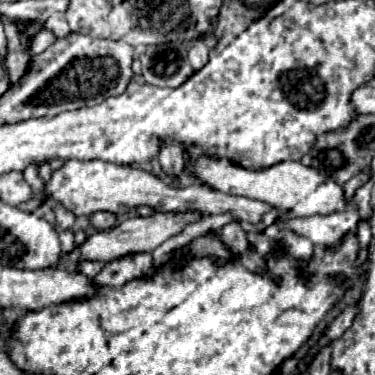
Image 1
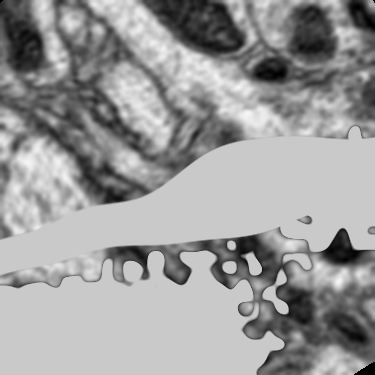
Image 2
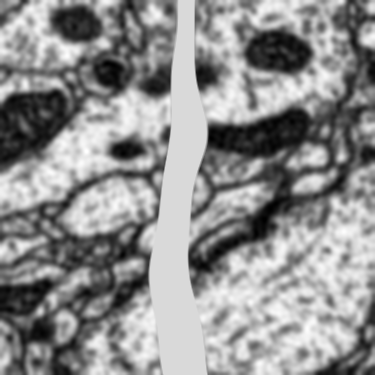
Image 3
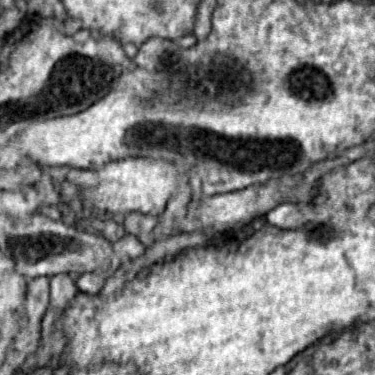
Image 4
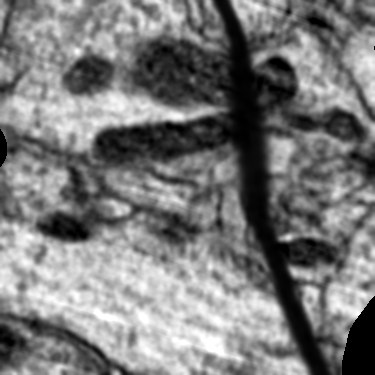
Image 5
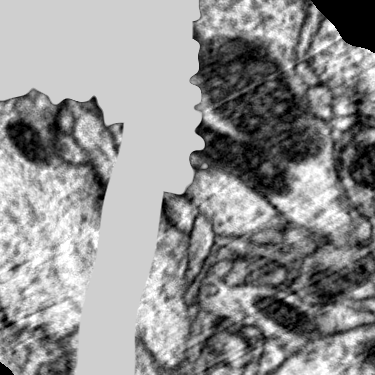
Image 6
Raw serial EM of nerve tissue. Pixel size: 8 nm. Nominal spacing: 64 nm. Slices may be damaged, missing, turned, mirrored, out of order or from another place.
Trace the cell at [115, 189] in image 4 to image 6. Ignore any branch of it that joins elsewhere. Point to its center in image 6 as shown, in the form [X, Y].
[231, 205]

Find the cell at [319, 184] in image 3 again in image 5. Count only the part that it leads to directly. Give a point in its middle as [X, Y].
[105, 207]

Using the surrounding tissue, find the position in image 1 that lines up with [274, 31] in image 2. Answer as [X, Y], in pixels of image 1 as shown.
[127, 30]

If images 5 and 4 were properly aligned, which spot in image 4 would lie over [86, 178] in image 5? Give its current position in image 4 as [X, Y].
[308, 184]

